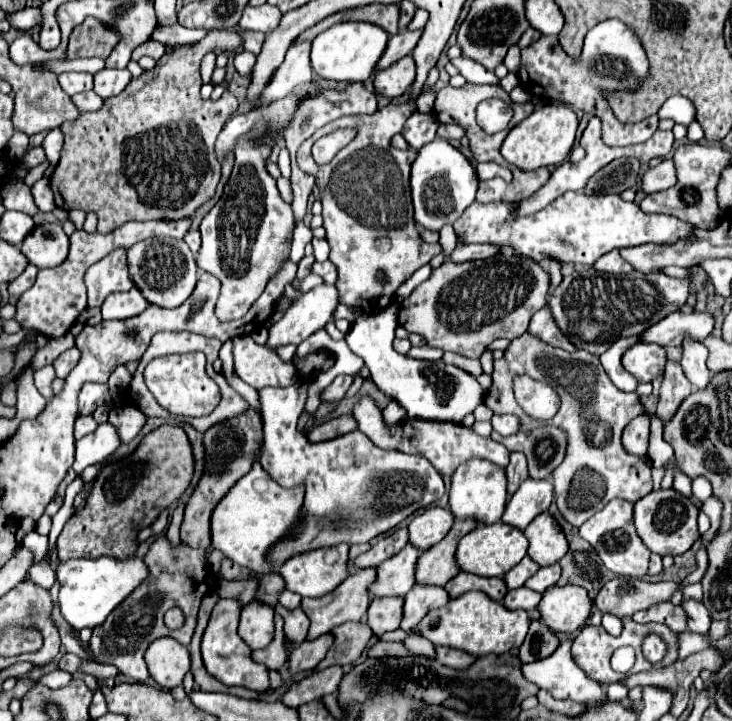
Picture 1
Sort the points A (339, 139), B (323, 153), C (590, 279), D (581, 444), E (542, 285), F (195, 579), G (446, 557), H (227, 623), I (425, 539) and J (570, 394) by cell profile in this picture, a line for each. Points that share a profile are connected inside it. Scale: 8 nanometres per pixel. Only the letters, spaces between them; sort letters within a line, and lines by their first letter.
A B
C
D J
E
F
G
H
I

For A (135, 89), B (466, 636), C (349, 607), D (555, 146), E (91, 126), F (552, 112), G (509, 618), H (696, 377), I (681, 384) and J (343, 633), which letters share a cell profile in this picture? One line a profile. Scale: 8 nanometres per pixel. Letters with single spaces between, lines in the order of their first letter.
A E
B G
C
D F
H
I
J

